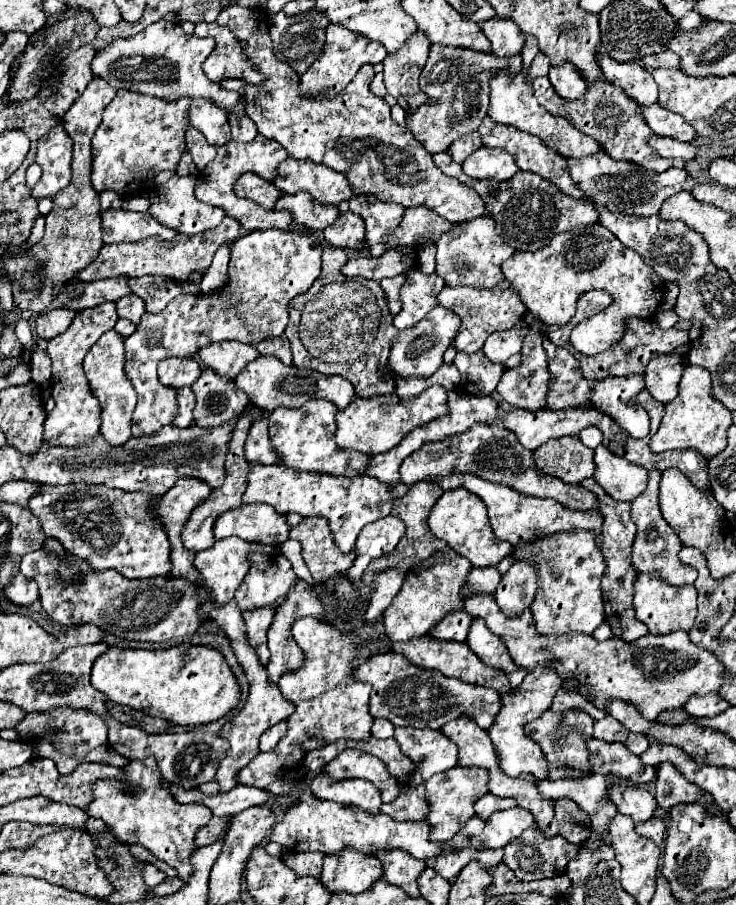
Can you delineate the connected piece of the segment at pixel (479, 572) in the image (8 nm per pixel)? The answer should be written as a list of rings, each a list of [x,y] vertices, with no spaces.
[[[473,567],[469,577],[467,577],[467,585],[465,585],[465,593],[495,593],[497,585],[501,581],[501,575],[497,571],[497,567]]]

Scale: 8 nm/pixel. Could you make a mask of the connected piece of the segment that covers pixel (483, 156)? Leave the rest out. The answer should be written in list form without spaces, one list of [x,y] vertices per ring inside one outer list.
[[[489,147],[477,149],[477,153],[473,153],[461,167],[463,173],[473,179],[495,179],[495,181],[507,181],[519,171],[515,159],[509,153],[505,153],[503,149]]]

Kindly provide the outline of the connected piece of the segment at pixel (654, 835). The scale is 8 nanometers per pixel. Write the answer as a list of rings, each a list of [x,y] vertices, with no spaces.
[[[651,817],[649,821],[637,823],[637,825],[635,825],[635,831],[637,831],[639,835],[655,841],[657,845],[661,845],[661,843],[663,843],[663,837],[665,837],[665,823],[663,823],[663,819],[659,819],[659,817]]]

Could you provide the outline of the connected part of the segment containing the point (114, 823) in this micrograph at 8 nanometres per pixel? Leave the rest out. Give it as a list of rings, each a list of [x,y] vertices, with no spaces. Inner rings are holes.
[[[147,757],[145,761],[129,761],[129,765],[123,769],[127,777],[125,785],[129,787],[129,791],[123,791],[123,781],[97,781],[93,785],[95,799],[91,801],[87,813],[103,819],[121,843],[141,845],[157,859],[169,863],[177,871],[177,877],[185,883],[193,873],[193,865],[189,863],[189,859],[197,849],[197,829],[209,823],[213,813],[209,813],[209,809],[199,803],[179,805],[163,787],[161,773],[153,757]]]

